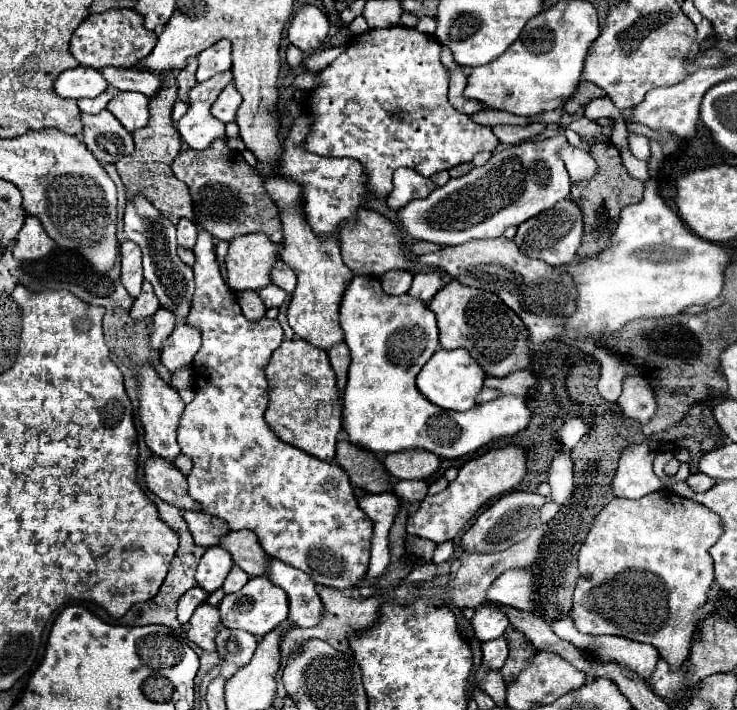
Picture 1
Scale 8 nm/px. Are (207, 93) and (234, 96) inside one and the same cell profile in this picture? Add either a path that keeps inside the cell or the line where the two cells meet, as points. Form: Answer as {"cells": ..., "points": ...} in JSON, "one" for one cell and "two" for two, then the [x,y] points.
{"cells":"two","points":[[226,124],[217,120],[211,114],[210,109],[223,91],[223,88],[232,81]]}

